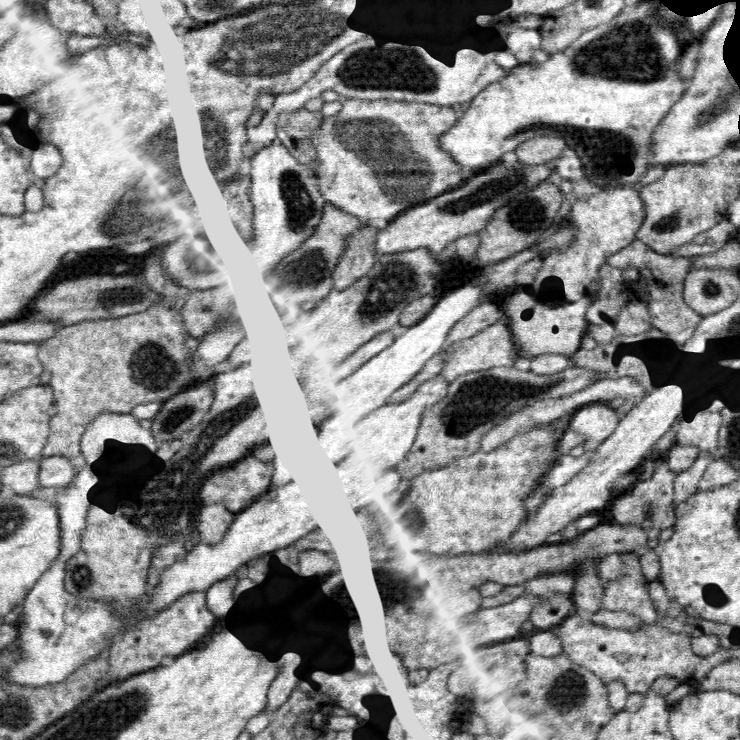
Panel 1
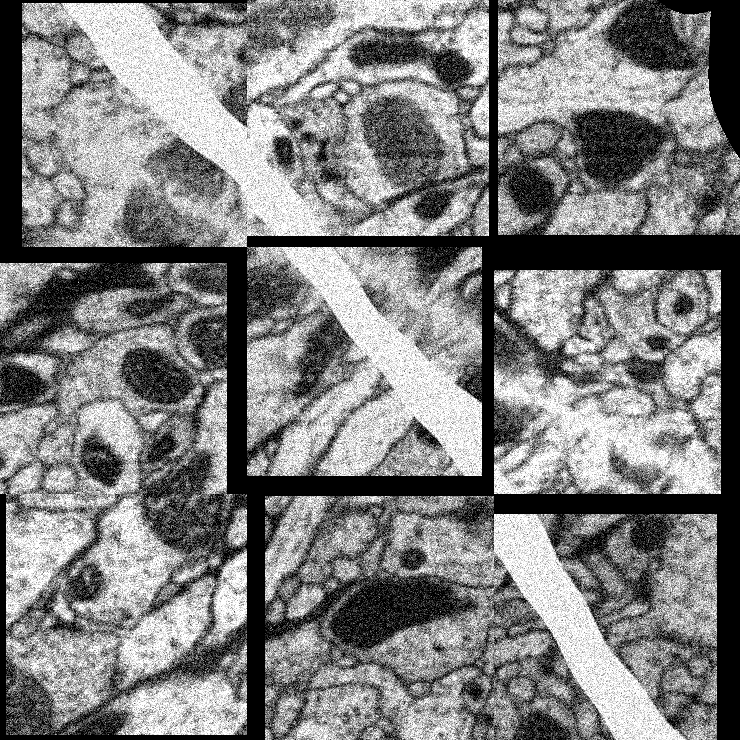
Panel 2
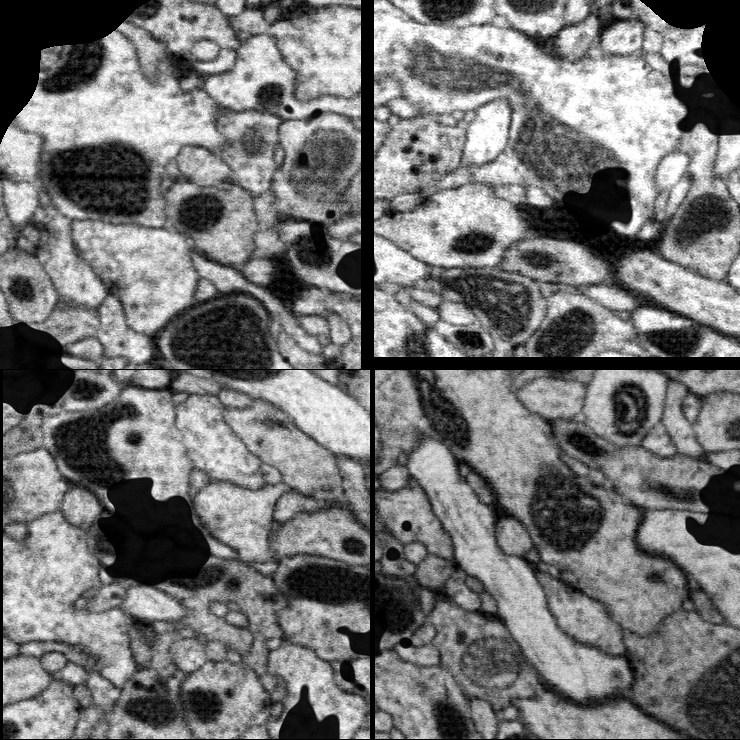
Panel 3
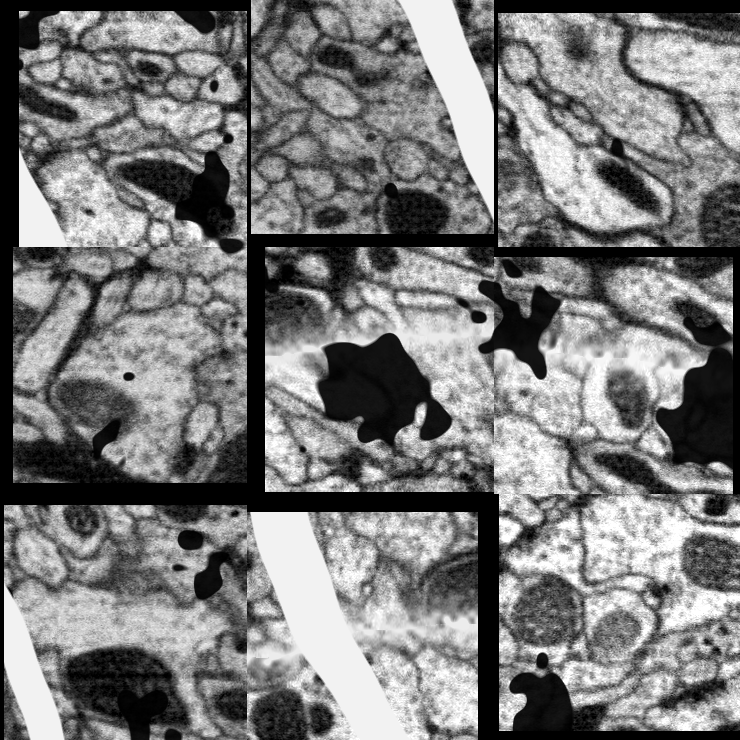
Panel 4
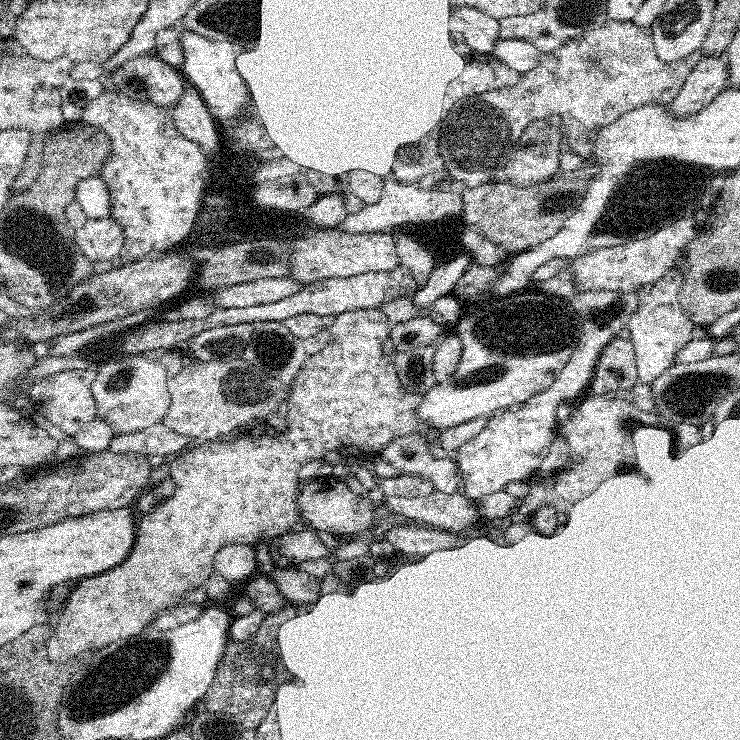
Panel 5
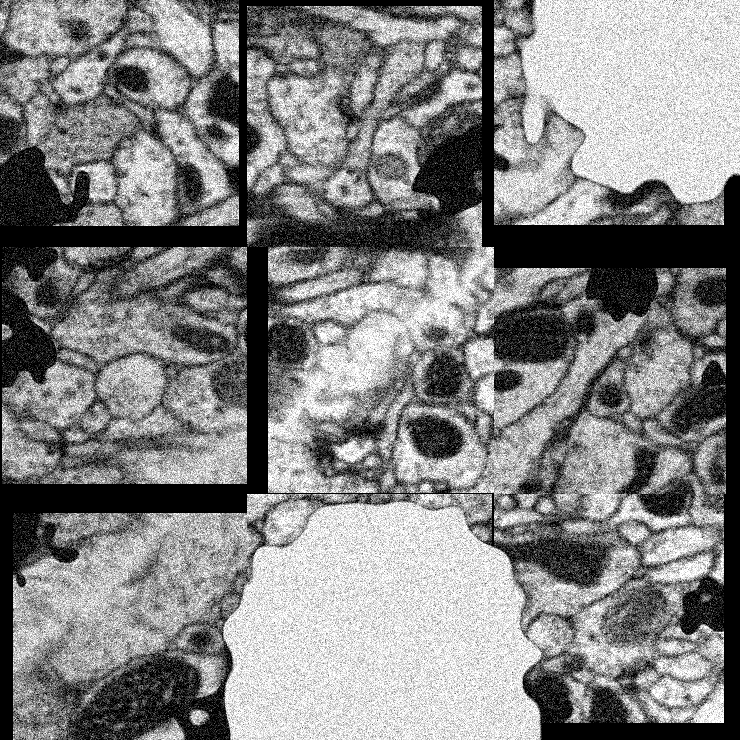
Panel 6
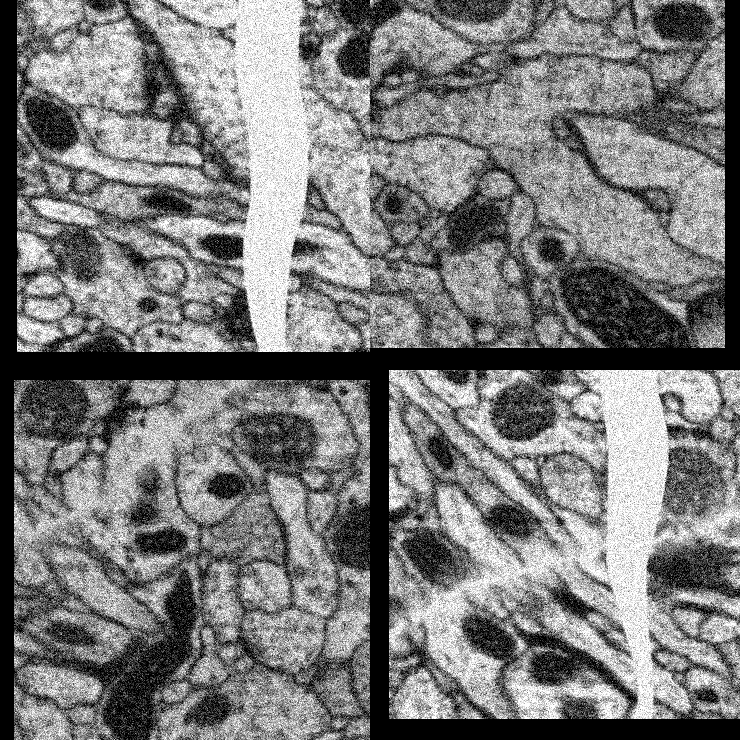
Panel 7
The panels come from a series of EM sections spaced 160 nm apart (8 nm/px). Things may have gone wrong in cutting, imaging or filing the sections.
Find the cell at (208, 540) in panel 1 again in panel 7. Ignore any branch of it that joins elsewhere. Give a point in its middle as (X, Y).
(497, 184)

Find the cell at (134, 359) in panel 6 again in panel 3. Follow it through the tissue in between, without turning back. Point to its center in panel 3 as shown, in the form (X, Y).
(621, 404)

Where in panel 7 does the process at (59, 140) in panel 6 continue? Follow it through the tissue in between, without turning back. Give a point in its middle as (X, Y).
(252, 532)

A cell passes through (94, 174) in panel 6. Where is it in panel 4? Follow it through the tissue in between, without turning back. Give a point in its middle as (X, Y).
(200, 422)

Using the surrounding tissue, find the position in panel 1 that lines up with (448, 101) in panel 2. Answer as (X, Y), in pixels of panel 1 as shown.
(443, 122)

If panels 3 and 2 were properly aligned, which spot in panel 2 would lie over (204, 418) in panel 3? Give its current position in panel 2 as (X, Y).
(553, 423)

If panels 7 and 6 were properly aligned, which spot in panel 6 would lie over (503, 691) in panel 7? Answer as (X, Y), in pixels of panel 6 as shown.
(586, 355)

